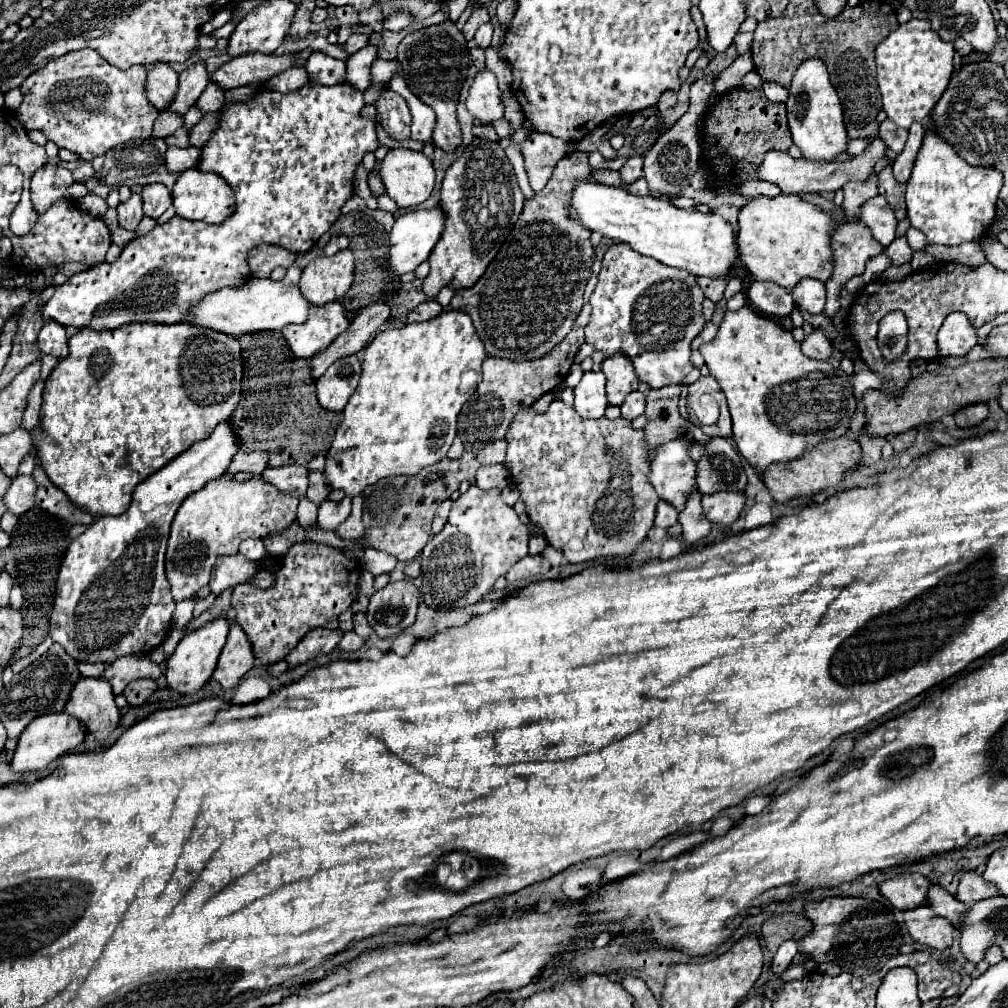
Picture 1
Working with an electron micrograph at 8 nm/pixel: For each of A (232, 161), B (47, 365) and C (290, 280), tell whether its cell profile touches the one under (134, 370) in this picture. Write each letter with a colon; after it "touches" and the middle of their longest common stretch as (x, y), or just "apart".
A: touches (131, 322)
B: touches (52, 371)
C: touches (210, 329)

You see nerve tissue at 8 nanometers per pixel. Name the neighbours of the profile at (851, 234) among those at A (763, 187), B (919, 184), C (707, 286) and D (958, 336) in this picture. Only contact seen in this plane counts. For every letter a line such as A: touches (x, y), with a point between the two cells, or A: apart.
A: apart
B: apart
C: apart
D: apart

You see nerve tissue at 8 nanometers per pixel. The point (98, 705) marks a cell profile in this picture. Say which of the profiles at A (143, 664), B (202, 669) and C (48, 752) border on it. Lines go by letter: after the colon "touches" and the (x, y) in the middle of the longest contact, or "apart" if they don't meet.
A: touches (110, 684)
B: apart
C: touches (79, 720)

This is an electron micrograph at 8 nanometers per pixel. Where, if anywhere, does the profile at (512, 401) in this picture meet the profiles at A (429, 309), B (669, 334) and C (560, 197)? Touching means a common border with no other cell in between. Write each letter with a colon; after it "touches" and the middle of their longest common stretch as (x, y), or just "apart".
A: apart
B: touches (587, 322)
C: touches (545, 354)

